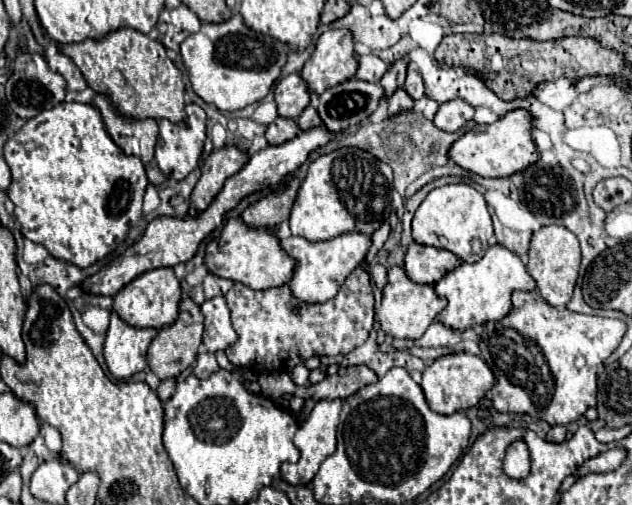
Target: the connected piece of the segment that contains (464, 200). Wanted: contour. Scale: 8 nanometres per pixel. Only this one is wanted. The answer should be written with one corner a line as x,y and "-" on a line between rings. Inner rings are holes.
465,183
433,189
415,211
411,227
413,227
413,239
417,243
433,245
437,249
447,249
465,263
477,263
481,259
481,253
473,253
473,243
479,241
481,249
487,249
487,241
493,235
491,215
485,197

